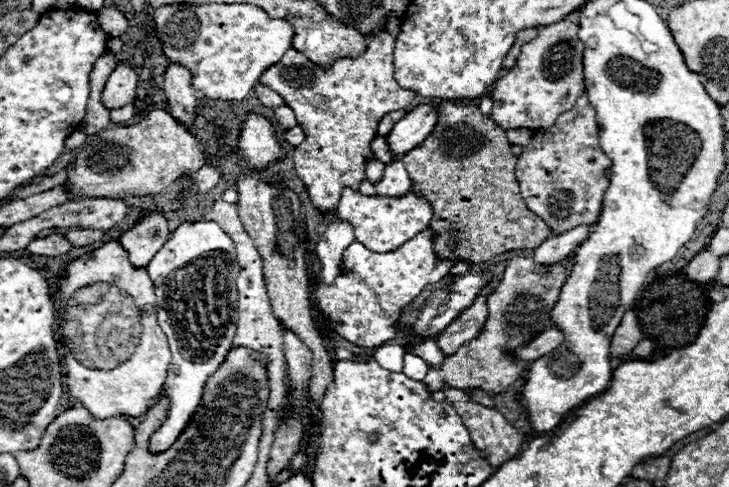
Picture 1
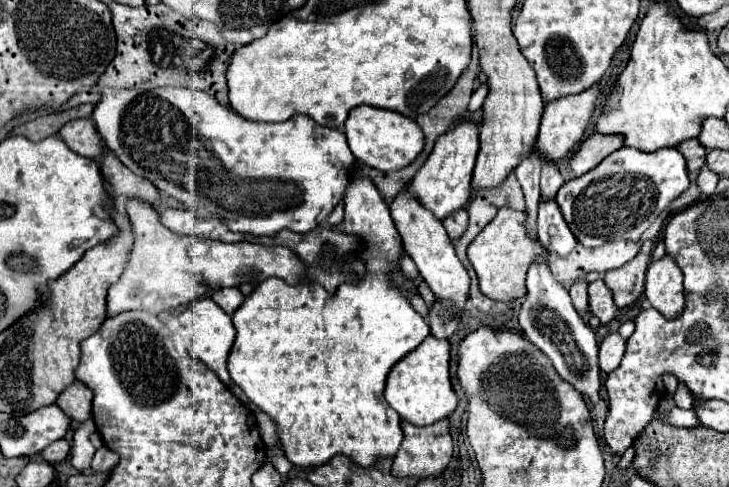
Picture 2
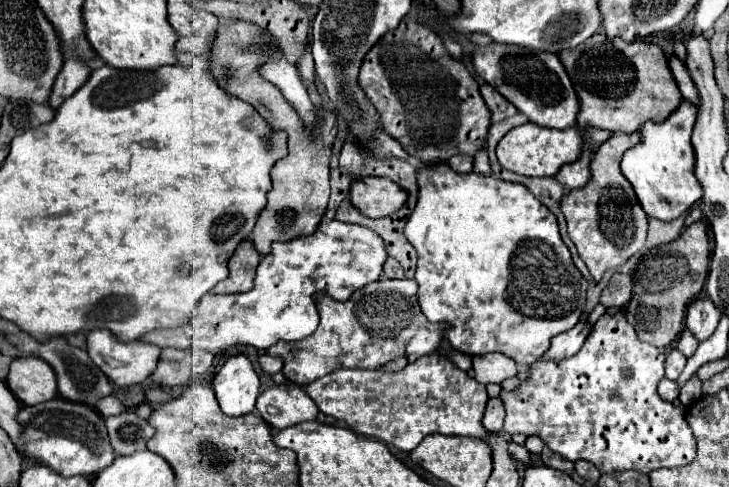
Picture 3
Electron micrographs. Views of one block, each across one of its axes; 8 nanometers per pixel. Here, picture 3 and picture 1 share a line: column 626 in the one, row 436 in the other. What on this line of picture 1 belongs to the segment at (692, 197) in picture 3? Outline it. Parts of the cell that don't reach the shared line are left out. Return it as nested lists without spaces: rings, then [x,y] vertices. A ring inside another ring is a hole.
[[[184,222],[170,234],[170,240],[150,260],[146,270],[152,278],[154,294],[158,302],[156,306],[160,310],[158,324],[168,338],[168,346],[172,354],[168,378],[160,390],[160,398],[168,396],[170,400],[168,414],[166,414],[166,420],[160,424],[160,428],[150,436],[150,444],[148,444],[152,454],[160,454],[160,452],[166,452],[178,440],[184,428],[190,424],[196,408],[202,402],[206,380],[220,368],[220,364],[226,360],[232,348],[232,340],[236,336],[236,324],[238,324],[236,278],[240,274],[240,266],[236,262],[236,252],[230,236],[216,222]]]

